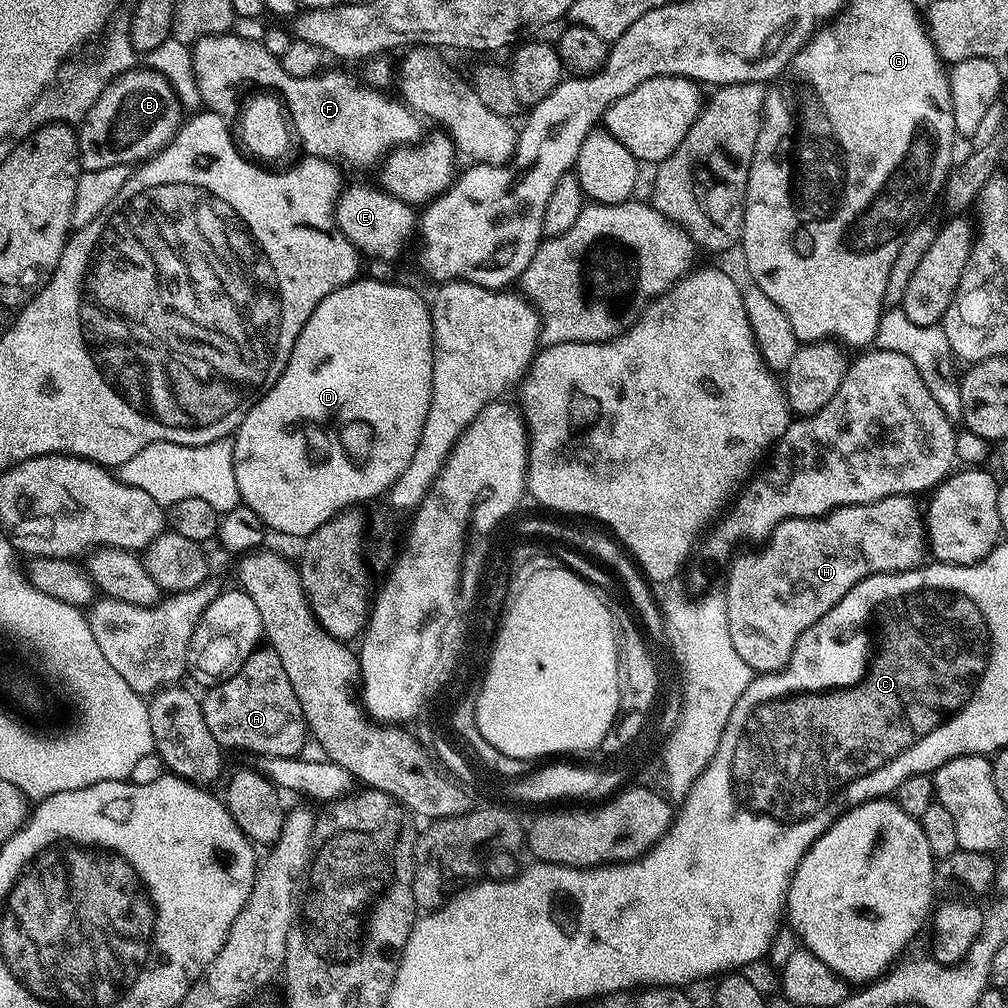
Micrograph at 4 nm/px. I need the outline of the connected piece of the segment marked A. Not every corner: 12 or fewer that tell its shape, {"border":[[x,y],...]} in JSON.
{"border":[[271,646],[203,693],[221,749],[296,758],[309,739]]}

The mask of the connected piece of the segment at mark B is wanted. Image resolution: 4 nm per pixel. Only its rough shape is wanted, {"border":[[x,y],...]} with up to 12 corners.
{"border":[[155,67],[107,84],[79,125],[80,166],[167,148],[182,105]]}

